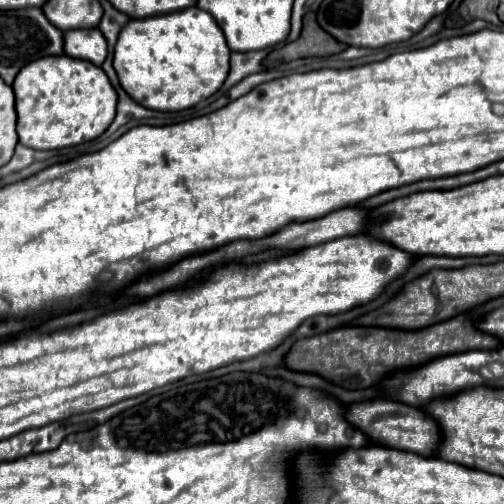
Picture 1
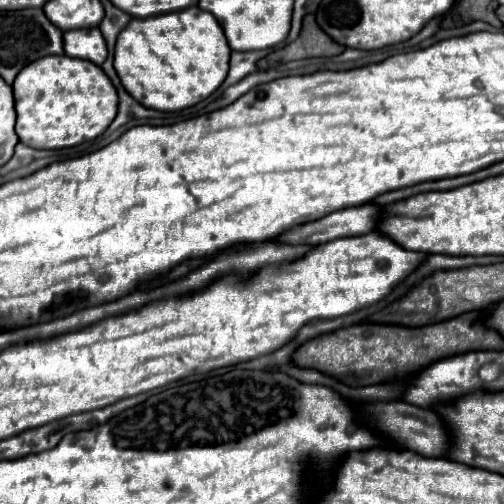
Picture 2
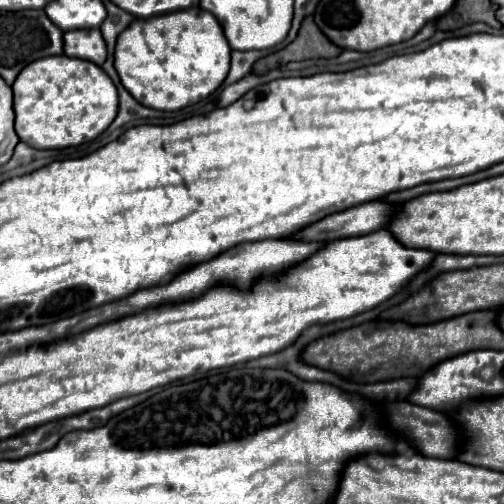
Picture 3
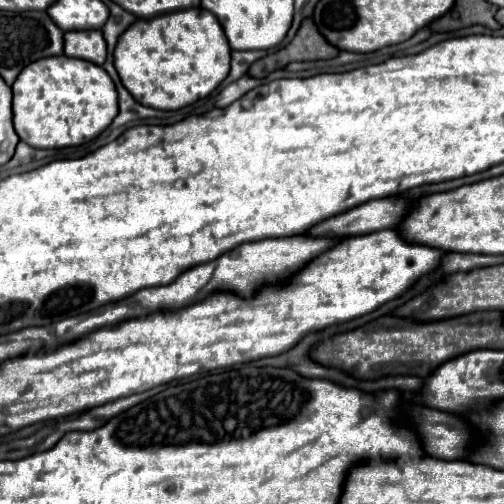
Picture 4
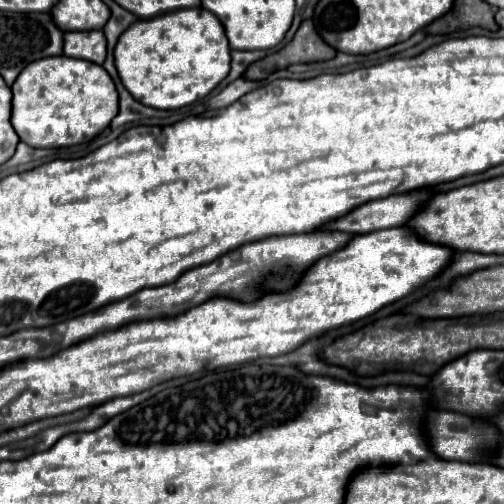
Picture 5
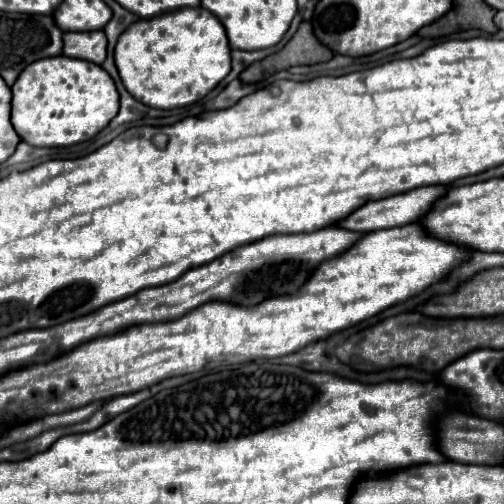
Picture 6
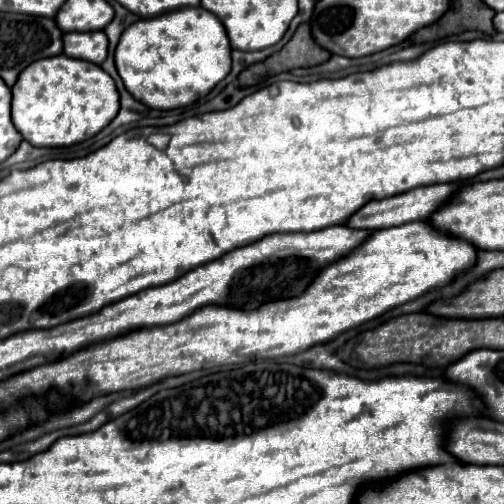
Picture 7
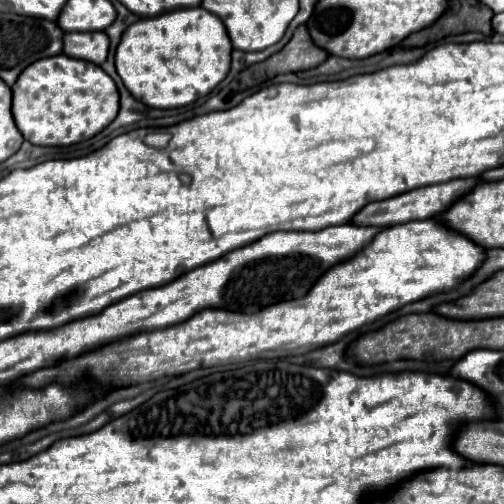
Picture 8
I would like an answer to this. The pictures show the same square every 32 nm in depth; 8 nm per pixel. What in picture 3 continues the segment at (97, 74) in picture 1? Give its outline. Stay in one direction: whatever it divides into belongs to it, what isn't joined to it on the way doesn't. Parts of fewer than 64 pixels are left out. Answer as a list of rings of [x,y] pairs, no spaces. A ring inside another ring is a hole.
[[[64,54],[46,56],[28,64],[28,68],[24,68],[24,72],[20,72],[16,82],[12,84],[12,90],[14,90],[16,134],[24,144],[40,150],[58,150],[94,140],[112,124],[118,112],[118,92],[112,80],[106,76],[106,72],[88,60],[76,60]]]

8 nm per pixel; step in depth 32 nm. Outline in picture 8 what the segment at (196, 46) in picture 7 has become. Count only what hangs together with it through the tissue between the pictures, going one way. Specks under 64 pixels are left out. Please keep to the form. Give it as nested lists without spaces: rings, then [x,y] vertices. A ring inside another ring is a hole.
[[[180,8],[154,18],[142,18],[136,24],[128,26],[118,48],[116,48],[116,70],[136,100],[144,100],[150,108],[180,108],[200,96],[212,92],[212,88],[222,82],[230,70],[230,52],[232,44],[228,40],[226,28],[218,16],[204,8]]]

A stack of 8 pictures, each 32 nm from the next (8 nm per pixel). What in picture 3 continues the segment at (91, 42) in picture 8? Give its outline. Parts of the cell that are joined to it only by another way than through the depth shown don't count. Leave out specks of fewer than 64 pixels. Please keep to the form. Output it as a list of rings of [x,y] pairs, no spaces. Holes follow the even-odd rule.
[[[98,28],[64,32],[64,52],[74,58],[90,60],[98,66],[106,60],[106,44]]]

